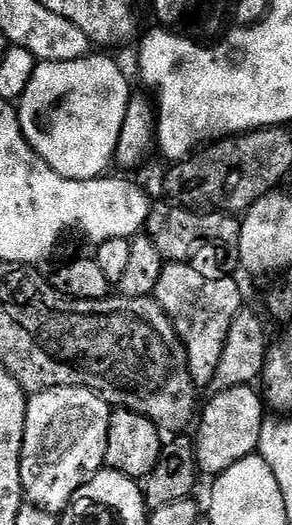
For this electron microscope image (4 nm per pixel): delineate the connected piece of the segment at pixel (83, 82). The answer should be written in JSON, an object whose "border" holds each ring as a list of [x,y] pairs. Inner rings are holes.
{"border":[[[89,53],[82,59],[66,59],[63,61],[40,61],[36,64],[36,71],[30,77],[30,85],[26,85],[23,95],[18,100],[18,118],[20,120],[20,128],[24,134],[24,140],[36,151],[42,161],[46,161],[46,165],[50,169],[54,169],[54,173],[58,173],[63,179],[70,180],[71,183],[85,183],[91,179],[101,178],[105,174],[104,171],[109,166],[113,166],[115,160],[115,150],[118,149],[118,141],[122,132],[123,121],[126,118],[126,111],[129,99],[134,95],[133,89],[128,88],[128,79],[120,72],[120,67],[112,59],[107,59],[107,54]]]}

